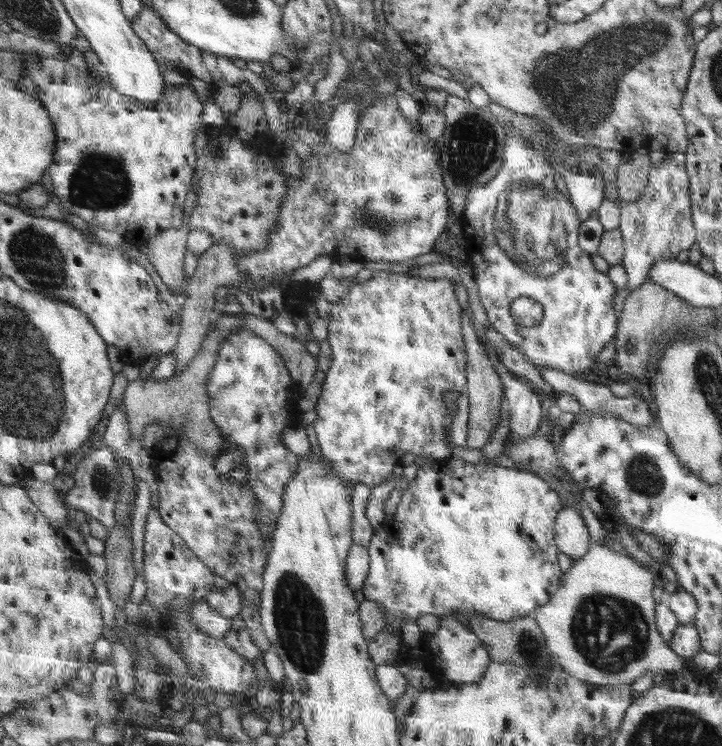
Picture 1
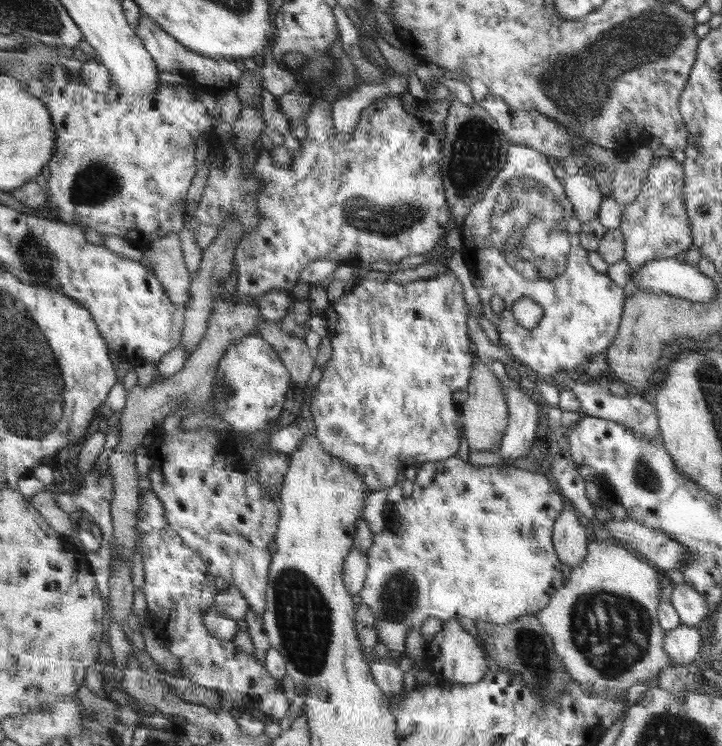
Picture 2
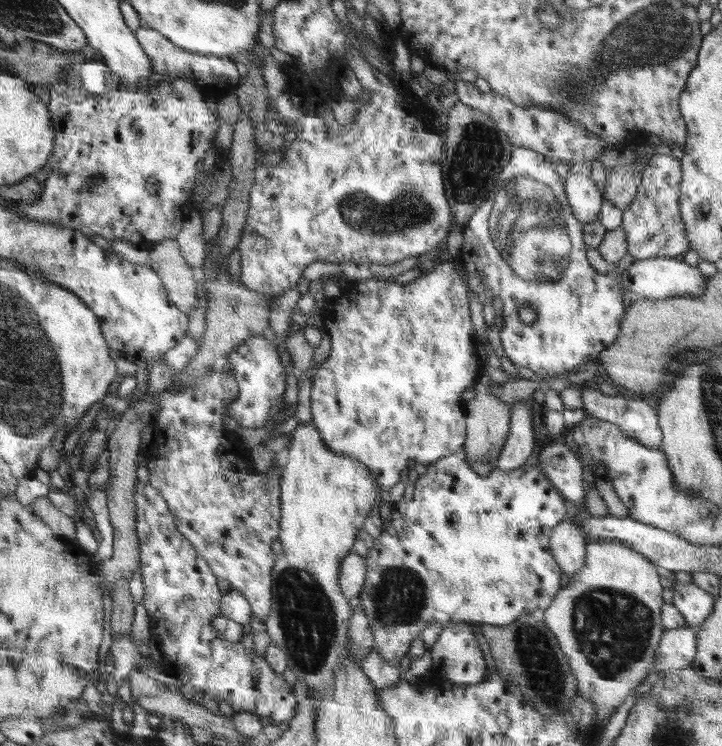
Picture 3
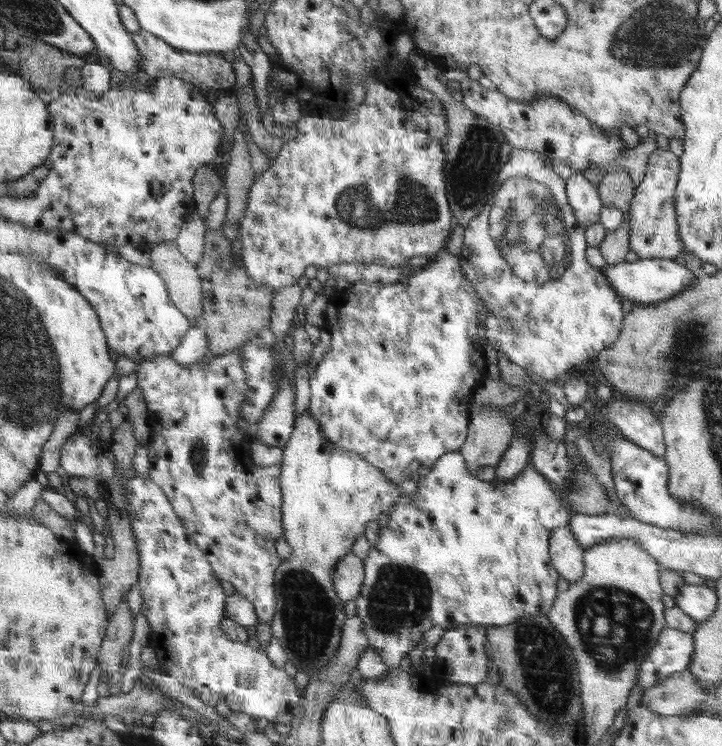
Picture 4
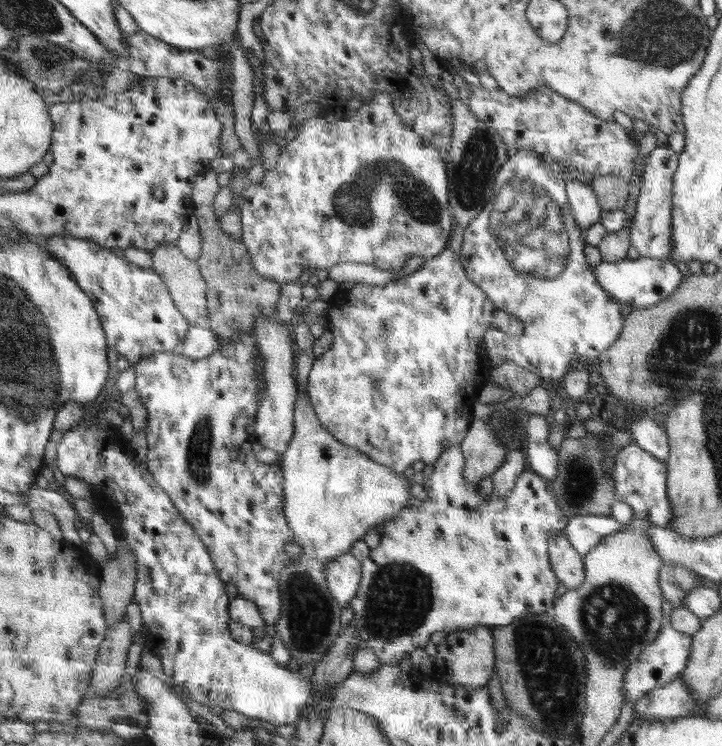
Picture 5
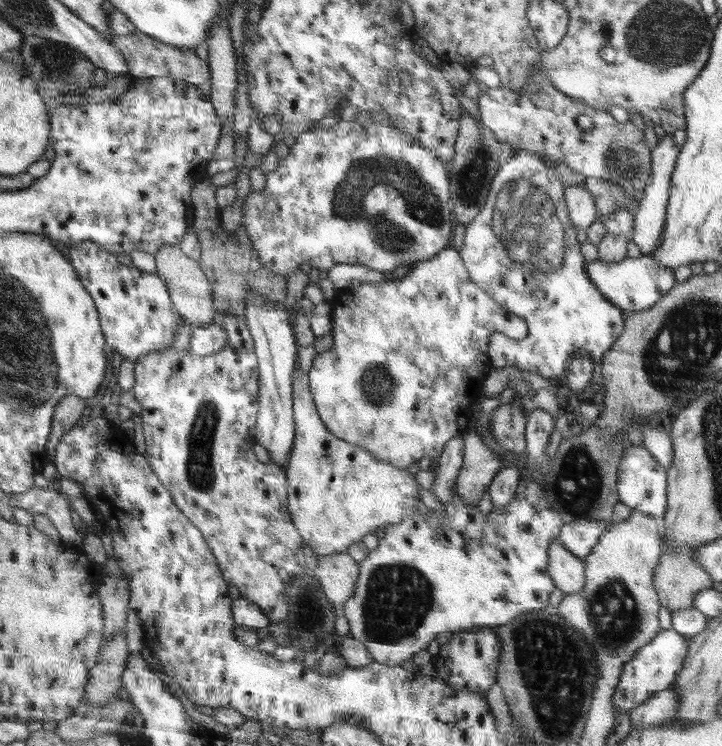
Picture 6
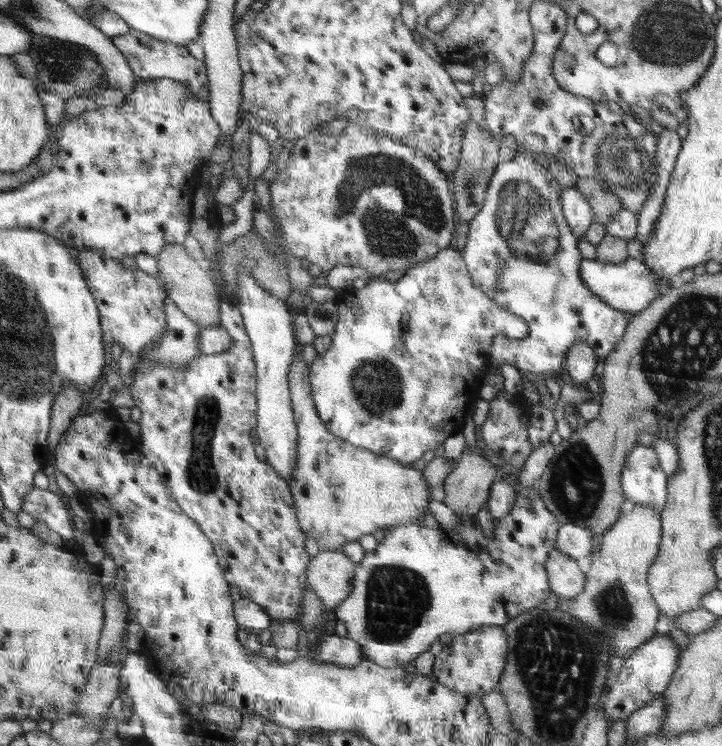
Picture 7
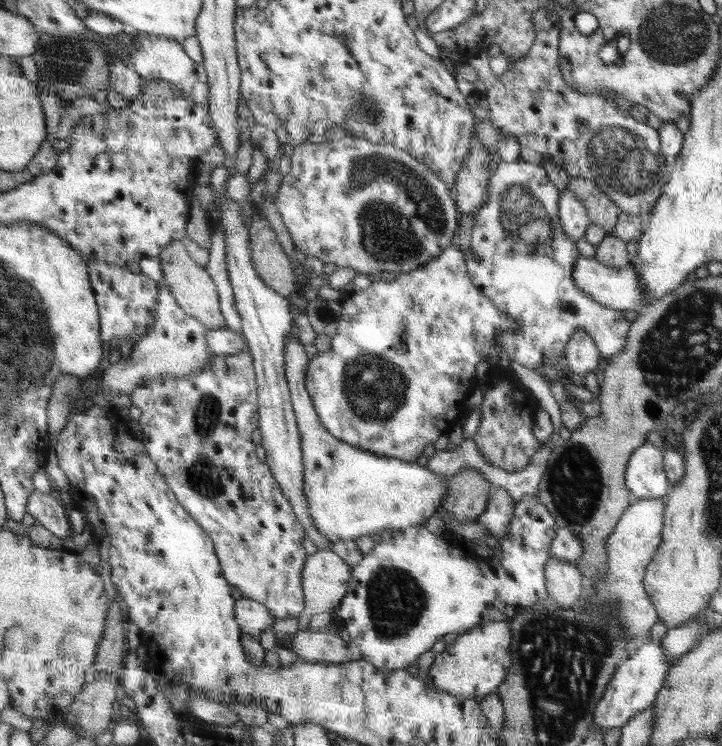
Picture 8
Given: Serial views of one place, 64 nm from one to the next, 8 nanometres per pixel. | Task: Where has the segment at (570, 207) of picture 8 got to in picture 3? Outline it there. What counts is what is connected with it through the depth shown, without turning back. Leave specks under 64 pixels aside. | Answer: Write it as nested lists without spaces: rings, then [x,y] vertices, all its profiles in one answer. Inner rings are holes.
[[[585,173],[570,175],[563,183],[575,217],[583,225],[598,219],[604,197],[595,183]]]

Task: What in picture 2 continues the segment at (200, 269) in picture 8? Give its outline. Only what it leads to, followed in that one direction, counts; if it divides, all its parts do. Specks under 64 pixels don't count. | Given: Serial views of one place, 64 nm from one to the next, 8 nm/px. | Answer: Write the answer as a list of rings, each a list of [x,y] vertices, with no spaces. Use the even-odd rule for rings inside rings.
[[[172,232],[152,241],[144,255],[153,264],[154,274],[163,282],[168,296],[184,308],[190,300],[192,272],[187,269],[180,241],[179,233]]]

